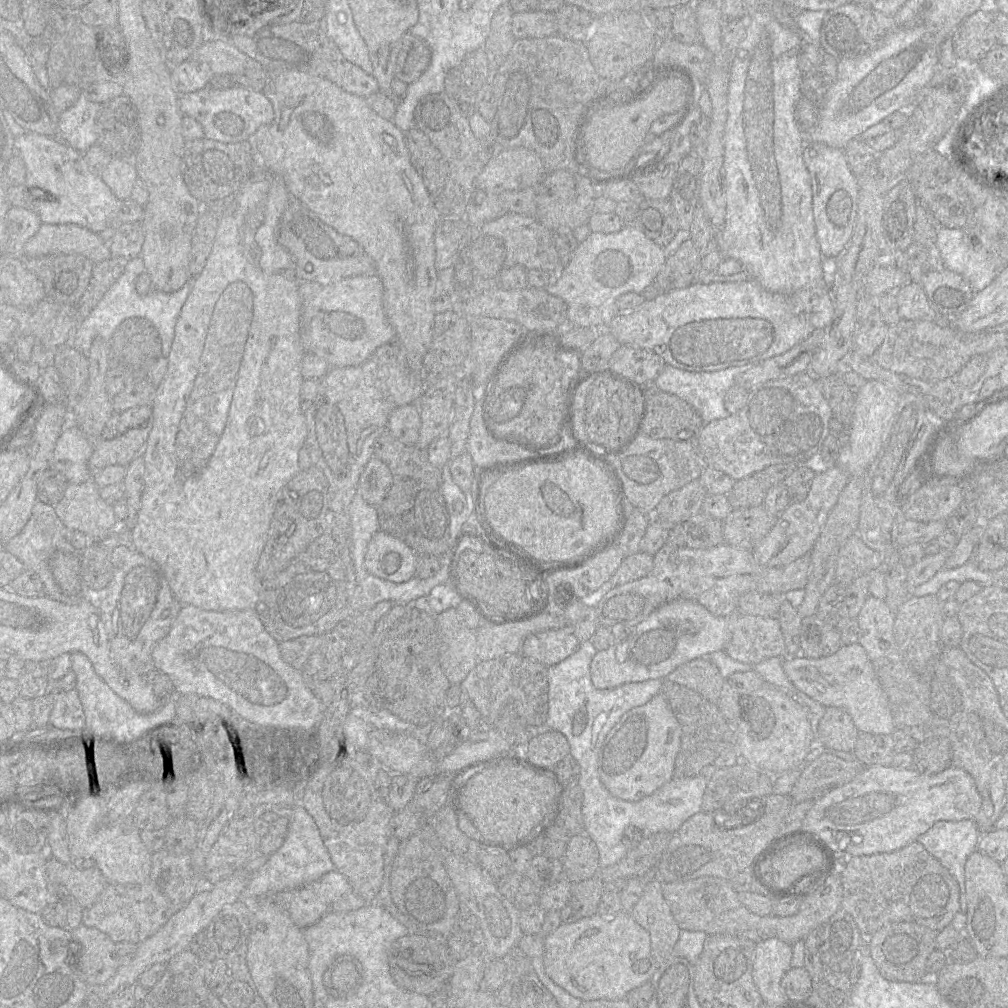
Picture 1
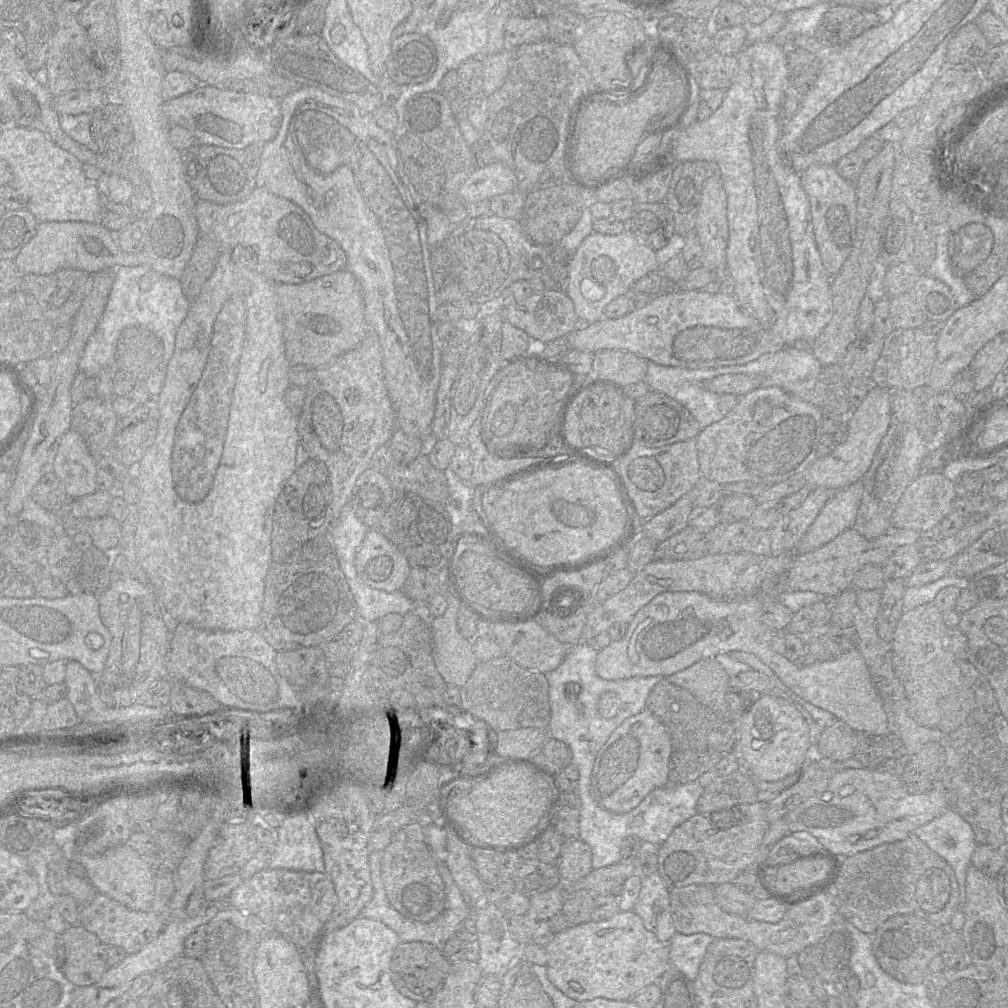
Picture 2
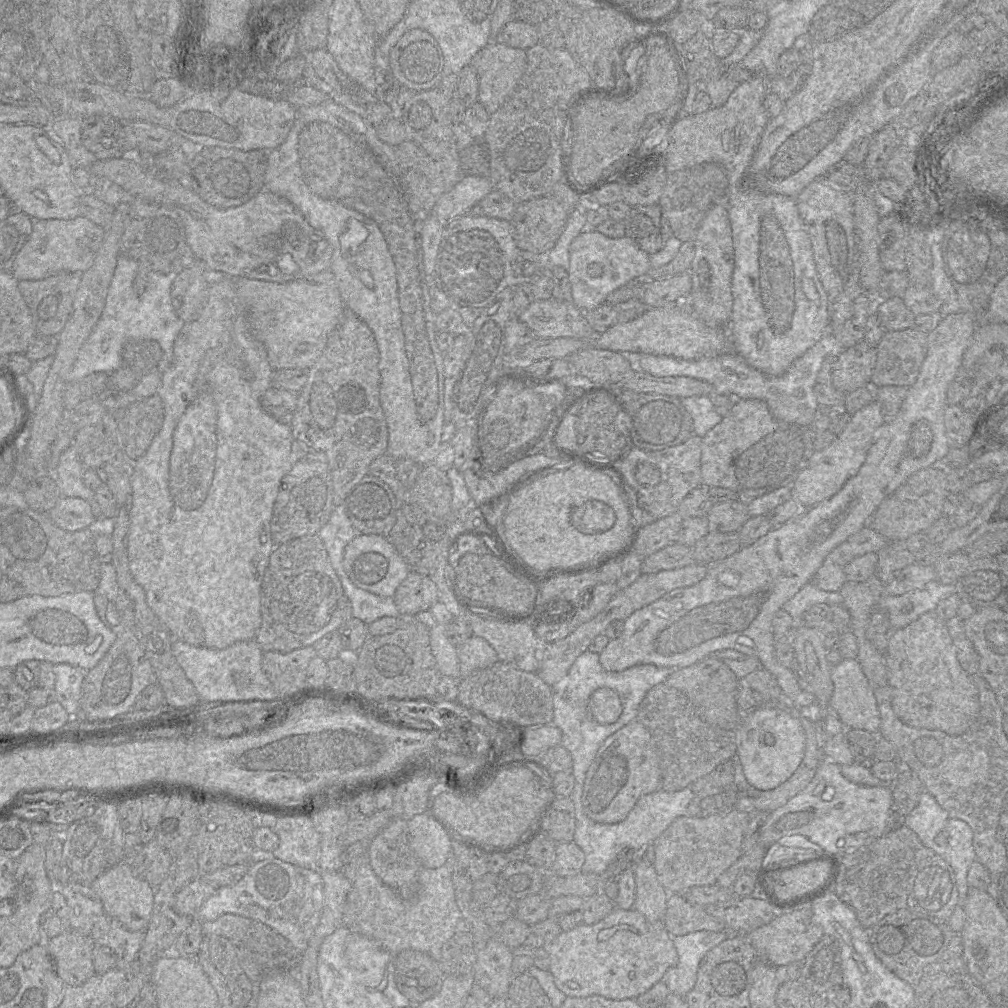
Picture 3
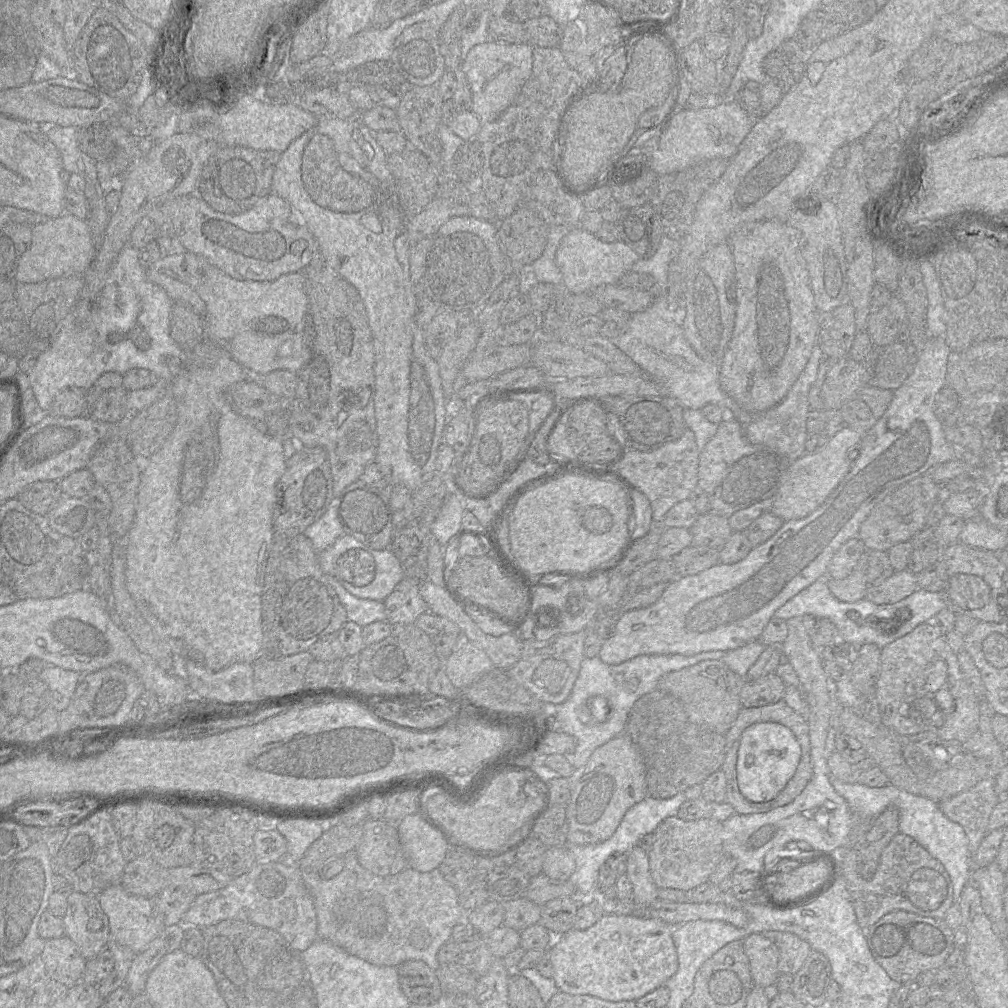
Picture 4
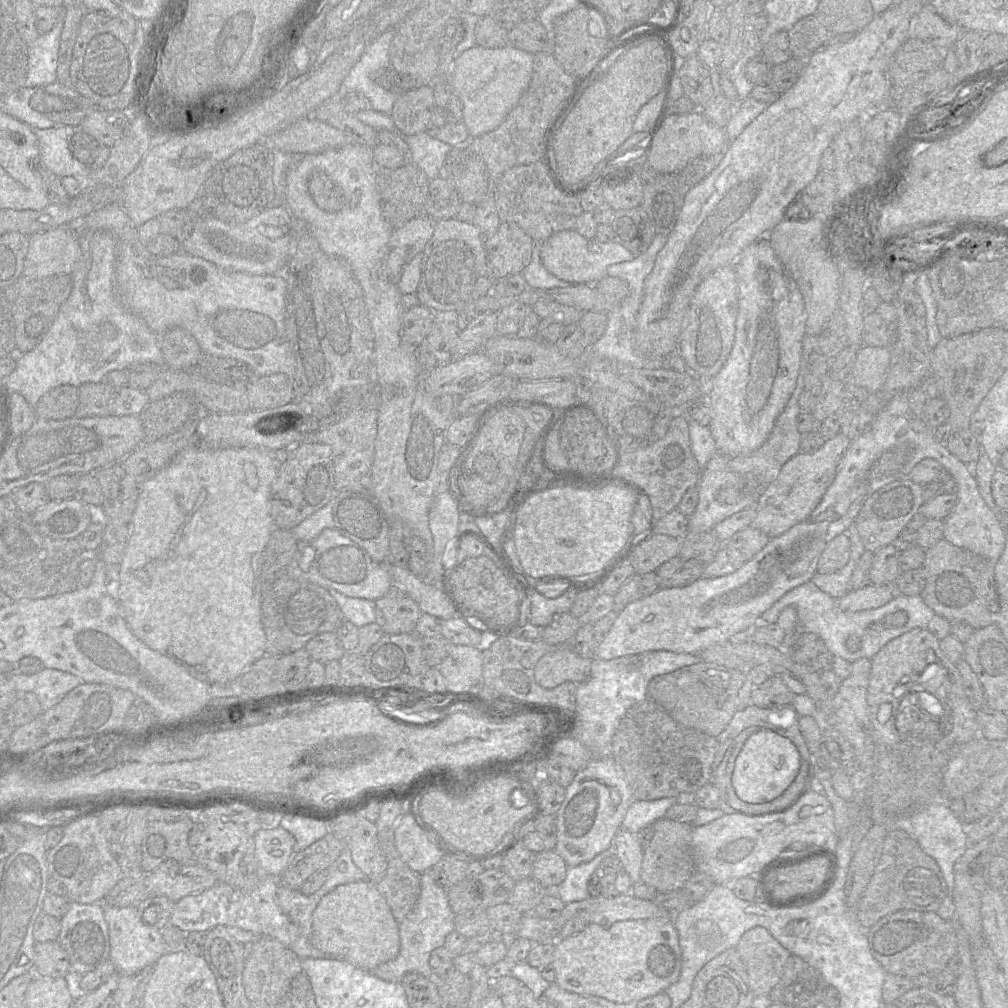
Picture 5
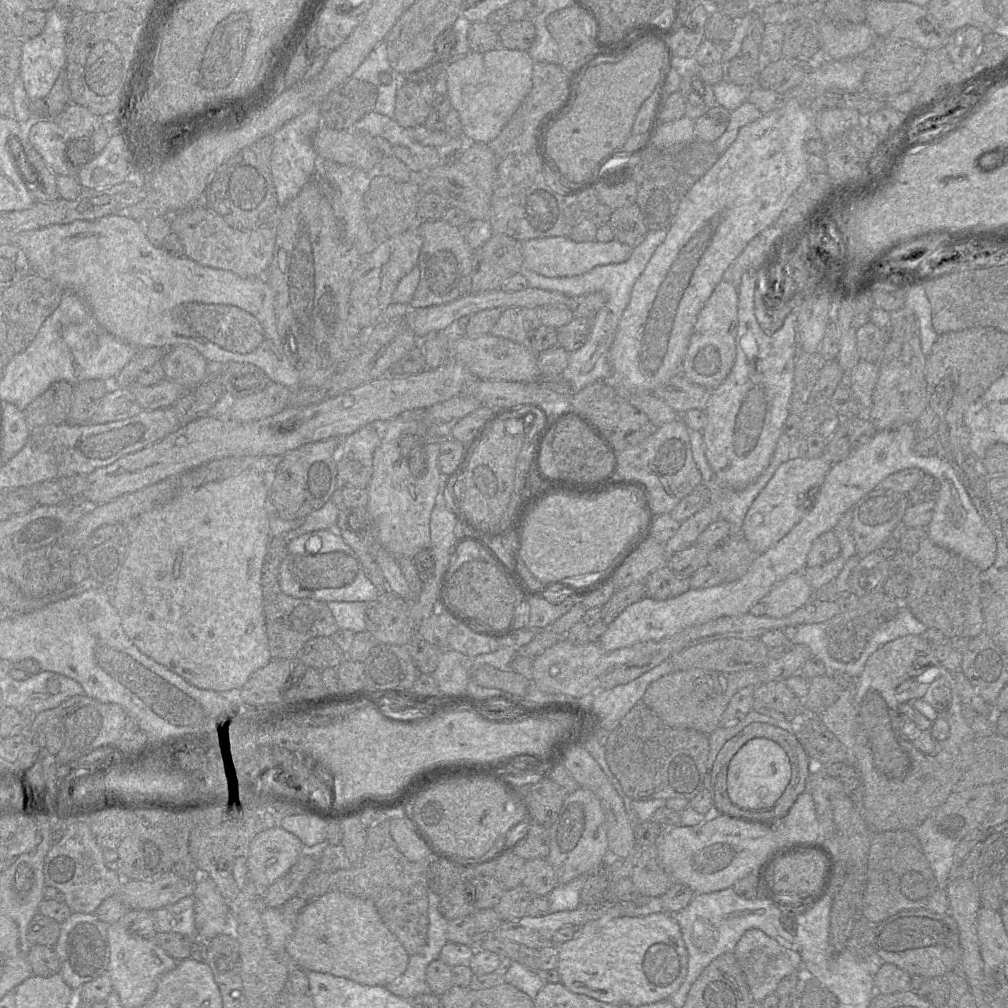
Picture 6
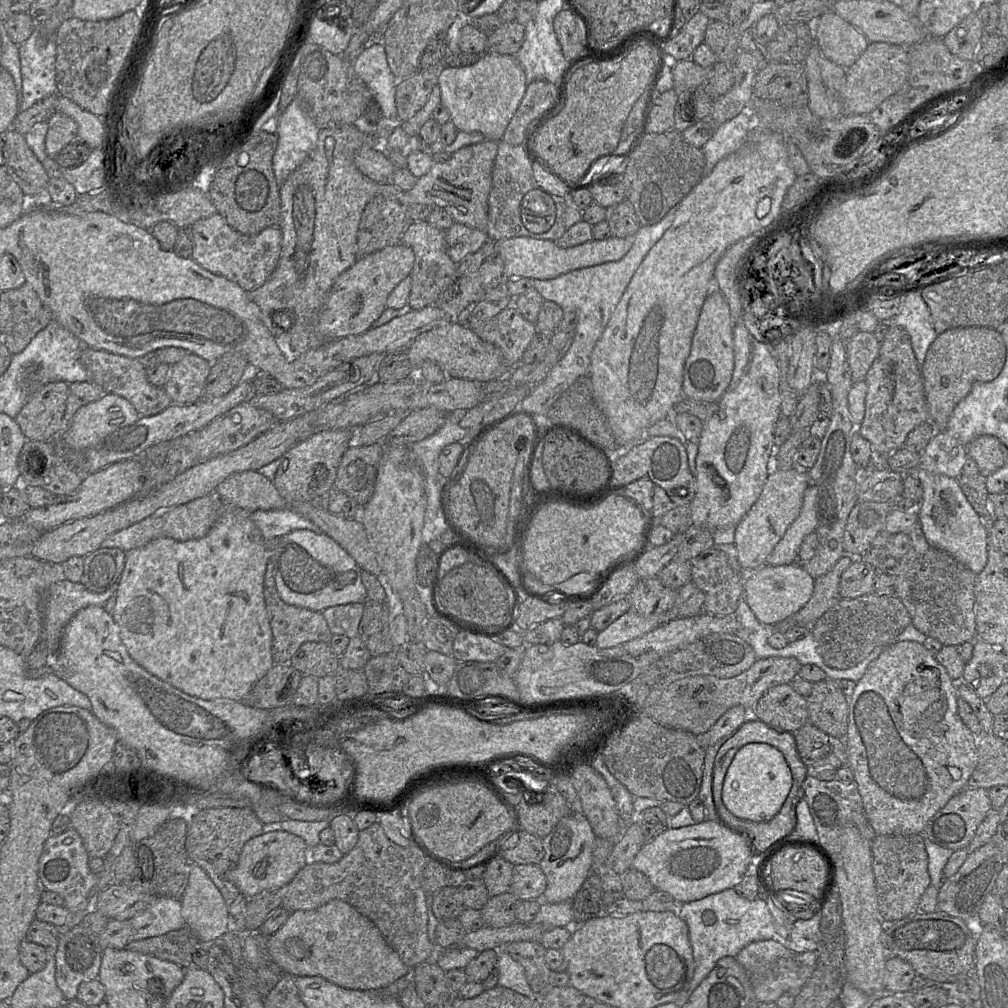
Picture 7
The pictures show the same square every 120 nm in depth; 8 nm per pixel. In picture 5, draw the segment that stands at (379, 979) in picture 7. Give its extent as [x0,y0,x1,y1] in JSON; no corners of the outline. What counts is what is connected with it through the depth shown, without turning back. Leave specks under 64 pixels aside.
[311,879,399,971]

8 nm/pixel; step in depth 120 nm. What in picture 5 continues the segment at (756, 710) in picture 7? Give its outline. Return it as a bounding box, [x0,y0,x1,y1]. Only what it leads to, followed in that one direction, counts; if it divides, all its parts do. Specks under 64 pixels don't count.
[751,675,795,708]

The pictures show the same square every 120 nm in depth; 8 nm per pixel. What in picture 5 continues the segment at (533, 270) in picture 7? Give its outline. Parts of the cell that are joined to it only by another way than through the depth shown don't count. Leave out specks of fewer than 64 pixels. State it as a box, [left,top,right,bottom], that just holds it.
[540,229,635,285]

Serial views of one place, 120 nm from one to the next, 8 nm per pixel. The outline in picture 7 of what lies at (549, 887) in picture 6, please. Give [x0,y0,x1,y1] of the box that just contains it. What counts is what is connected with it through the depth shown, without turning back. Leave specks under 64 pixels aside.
[510,864,547,900]

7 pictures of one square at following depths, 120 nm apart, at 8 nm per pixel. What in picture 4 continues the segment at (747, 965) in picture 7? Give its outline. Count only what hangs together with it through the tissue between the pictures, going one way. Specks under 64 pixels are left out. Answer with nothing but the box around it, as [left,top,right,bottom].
[743,933,780,988]

